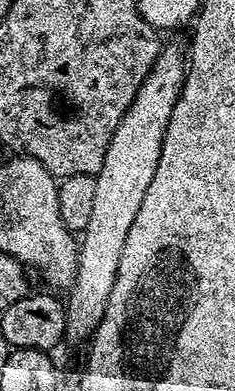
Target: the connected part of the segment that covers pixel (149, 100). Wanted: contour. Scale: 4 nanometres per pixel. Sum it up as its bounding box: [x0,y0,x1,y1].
[65,46,187,340]

